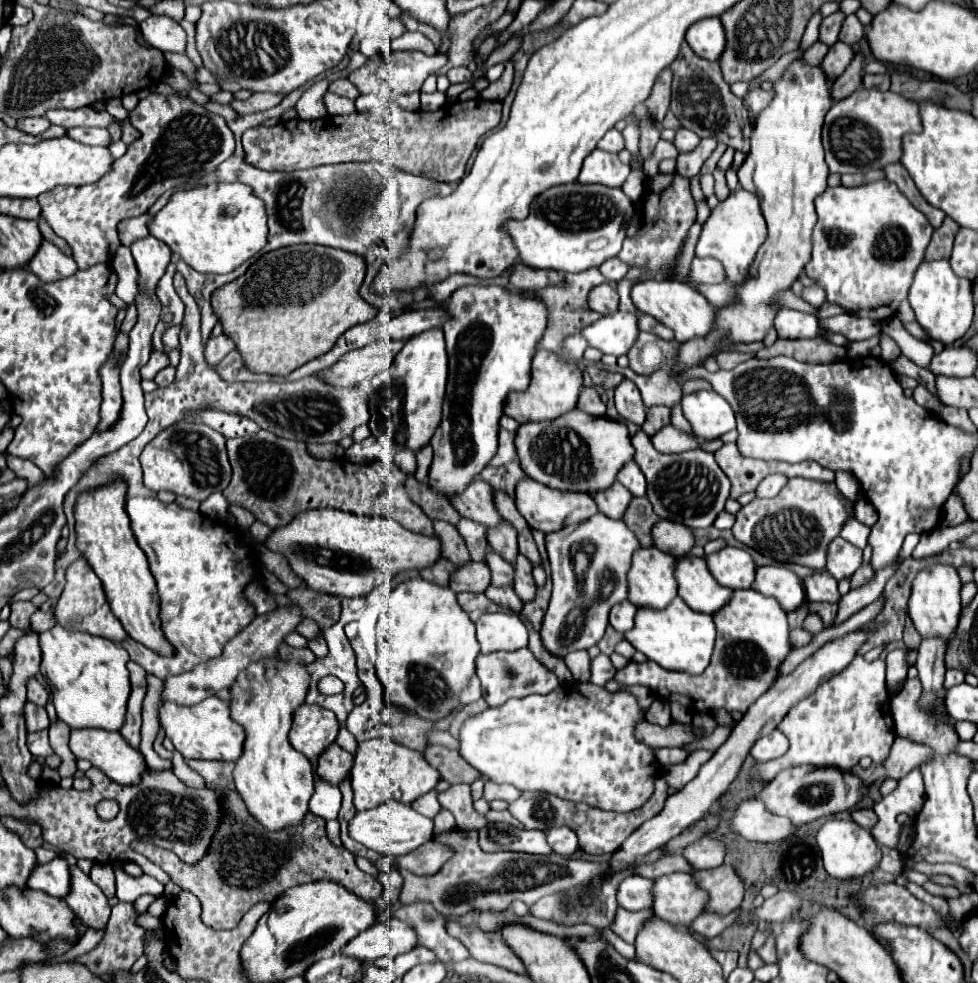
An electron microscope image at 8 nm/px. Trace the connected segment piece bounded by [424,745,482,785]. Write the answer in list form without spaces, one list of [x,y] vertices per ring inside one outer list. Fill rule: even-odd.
[[[430,745],[424,753],[426,761],[440,773],[440,779],[448,781],[450,785],[456,783],[468,783],[482,779],[482,773],[476,771],[472,765],[468,765],[458,751],[452,751],[442,745]]]

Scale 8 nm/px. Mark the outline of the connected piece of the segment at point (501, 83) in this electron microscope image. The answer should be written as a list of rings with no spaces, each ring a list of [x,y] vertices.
[[[508,61],[508,63],[506,63],[506,71],[502,73],[502,77],[500,77],[496,83],[490,83],[490,85],[480,93],[480,97],[482,97],[482,99],[488,99],[488,101],[504,101],[504,97],[508,95],[510,87],[512,87],[512,81],[514,81],[514,63]]]

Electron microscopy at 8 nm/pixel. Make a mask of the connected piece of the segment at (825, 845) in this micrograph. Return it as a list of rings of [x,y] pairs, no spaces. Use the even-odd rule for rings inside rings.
[[[842,819],[828,821],[818,831],[816,841],[818,841],[818,847],[822,851],[826,871],[836,879],[864,877],[864,875],[872,873],[880,865],[880,859],[882,859],[882,851],[878,847],[878,843],[874,841],[872,833],[868,829],[862,829],[854,821],[842,821]]]

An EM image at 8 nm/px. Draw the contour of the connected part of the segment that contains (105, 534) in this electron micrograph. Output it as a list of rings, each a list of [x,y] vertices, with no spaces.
[[[122,479],[110,481],[106,487],[96,487],[80,493],[74,505],[76,517],[76,547],[86,557],[94,573],[100,577],[108,603],[114,615],[120,619],[126,633],[162,655],[172,655],[172,647],[164,639],[158,621],[158,595],[156,581],[152,579],[144,551],[140,551],[134,533],[130,529],[130,517],[126,513],[128,485]]]

